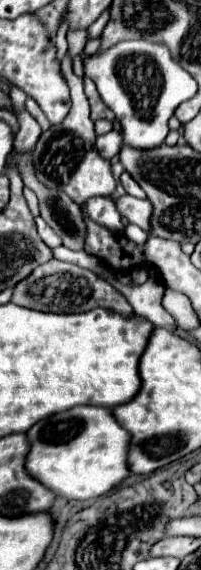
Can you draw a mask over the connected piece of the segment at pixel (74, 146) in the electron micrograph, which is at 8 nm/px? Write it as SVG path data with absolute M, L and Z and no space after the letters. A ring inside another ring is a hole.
M69 55L63 57L61 61L61 71L63 77L71 89L71 111L61 123L61 129L47 129L41 133L35 149L33 149L33 165L37 179L47 185L49 189L61 189L67 193L77 205L83 205L87 199L105 195L109 197L115 191L115 179L111 173L109 161L105 161L97 149L95 149L95 129L93 121L89 119L89 103L83 93L83 77L75 75L73 71L73 61Z

